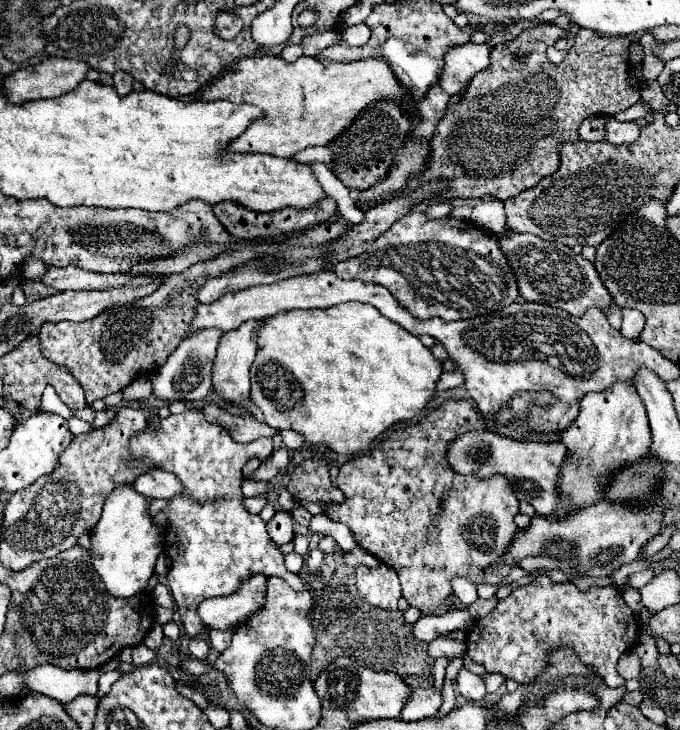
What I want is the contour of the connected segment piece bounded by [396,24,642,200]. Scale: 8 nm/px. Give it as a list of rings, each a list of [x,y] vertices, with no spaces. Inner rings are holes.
[[[538,24],[522,30],[514,40],[496,44],[490,52],[490,66],[476,74],[468,84],[462,100],[450,102],[444,118],[438,122],[434,138],[430,140],[430,156],[420,174],[408,178],[406,188],[396,196],[408,196],[428,182],[444,182],[446,188],[436,196],[438,200],[452,198],[482,198],[494,196],[508,200],[522,190],[536,186],[544,176],[554,174],[560,168],[558,144],[578,140],[578,128],[588,116],[614,116],[628,110],[642,100],[640,86],[630,84],[630,62],[628,62],[628,36],[600,36],[592,30],[580,30],[574,36],[572,48],[560,64],[552,64],[546,56],[546,32],[556,30],[550,24]]]

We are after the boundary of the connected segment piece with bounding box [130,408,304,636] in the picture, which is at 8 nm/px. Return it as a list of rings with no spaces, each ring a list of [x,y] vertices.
[[[192,408],[186,410],[182,414],[170,414],[168,418],[160,420],[160,426],[156,424],[148,424],[146,430],[136,432],[130,438],[130,454],[136,460],[148,460],[154,468],[172,472],[184,486],[182,494],[176,494],[170,502],[168,508],[164,510],[168,514],[168,532],[166,532],[166,554],[170,558],[170,572],[166,576],[168,580],[168,588],[174,596],[174,600],[180,606],[180,620],[184,624],[186,634],[196,636],[204,630],[198,614],[196,614],[196,606],[212,596],[228,596],[232,592],[236,592],[242,584],[242,580],[246,580],[248,576],[260,572],[264,576],[284,576],[290,586],[294,590],[304,590],[304,582],[300,580],[298,574],[292,574],[286,570],[284,566],[284,554],[280,552],[280,546],[272,540],[272,536],[268,534],[268,522],[264,522],[258,514],[250,514],[242,500],[242,466],[250,460],[250,458],[260,458],[260,460],[268,460],[272,454],[272,438],[258,438],[254,442],[248,444],[238,444],[232,440],[232,436],[228,434],[228,430],[224,430],[222,426],[210,424],[204,418],[204,412],[200,408]]]

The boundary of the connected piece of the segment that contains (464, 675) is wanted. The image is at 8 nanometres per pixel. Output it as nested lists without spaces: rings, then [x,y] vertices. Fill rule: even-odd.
[[[466,668],[460,670],[458,674],[458,692],[466,698],[466,700],[472,700],[472,702],[478,702],[478,700],[484,700],[486,696],[486,686],[484,686],[484,680],[482,676],[476,676],[472,672],[468,672]]]

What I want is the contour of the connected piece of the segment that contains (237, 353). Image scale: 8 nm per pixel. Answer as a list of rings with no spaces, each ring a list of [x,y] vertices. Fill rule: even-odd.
[[[252,320],[252,322],[244,322],[240,328],[232,330],[232,332],[226,332],[222,338],[220,338],[220,344],[218,344],[218,352],[216,352],[216,358],[214,358],[214,366],[212,366],[212,388],[214,392],[226,402],[226,404],[234,404],[234,406],[240,406],[244,408],[246,412],[254,414],[258,420],[262,420],[262,414],[260,410],[254,406],[252,398],[250,398],[250,366],[254,362],[254,354],[256,354],[256,326],[258,320]]]

